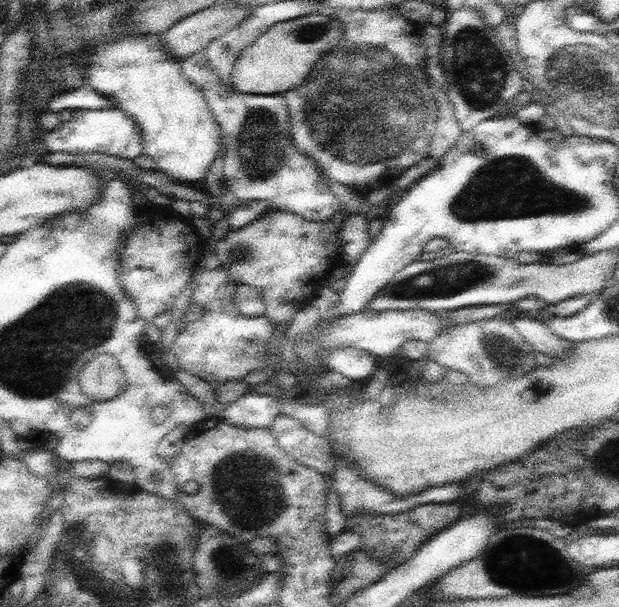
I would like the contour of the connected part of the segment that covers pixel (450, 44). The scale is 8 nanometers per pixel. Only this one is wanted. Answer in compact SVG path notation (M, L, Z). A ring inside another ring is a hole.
M474 7L450 12L444 30L442 70L448 82L448 98L462 131L469 132L478 124L493 118L506 102L524 91L523 70L514 63L514 55L504 49L496 30L488 28Z

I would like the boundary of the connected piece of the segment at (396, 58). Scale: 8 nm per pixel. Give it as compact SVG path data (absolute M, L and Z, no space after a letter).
M382 7L376 10L348 10L347 8L333 8L328 12L333 19L341 20L345 26L343 39L337 44L332 52L328 52L325 56L317 60L317 63L310 71L310 76L304 80L304 84L300 84L300 88L286 92L286 102L290 112L290 129L292 129L292 139L296 143L296 147L300 152L314 158L316 163L321 166L321 171L334 182L338 182L344 186L348 186L352 191L358 194L369 194L370 192L380 189L381 187L392 186L400 176L414 164L418 164L421 160L429 158L430 144L436 132L436 122L438 122L438 103L435 96L430 92L428 86L429 75L426 73L426 58L428 52L424 44L422 36L422 28L420 22L408 20L401 12L399 7Z

